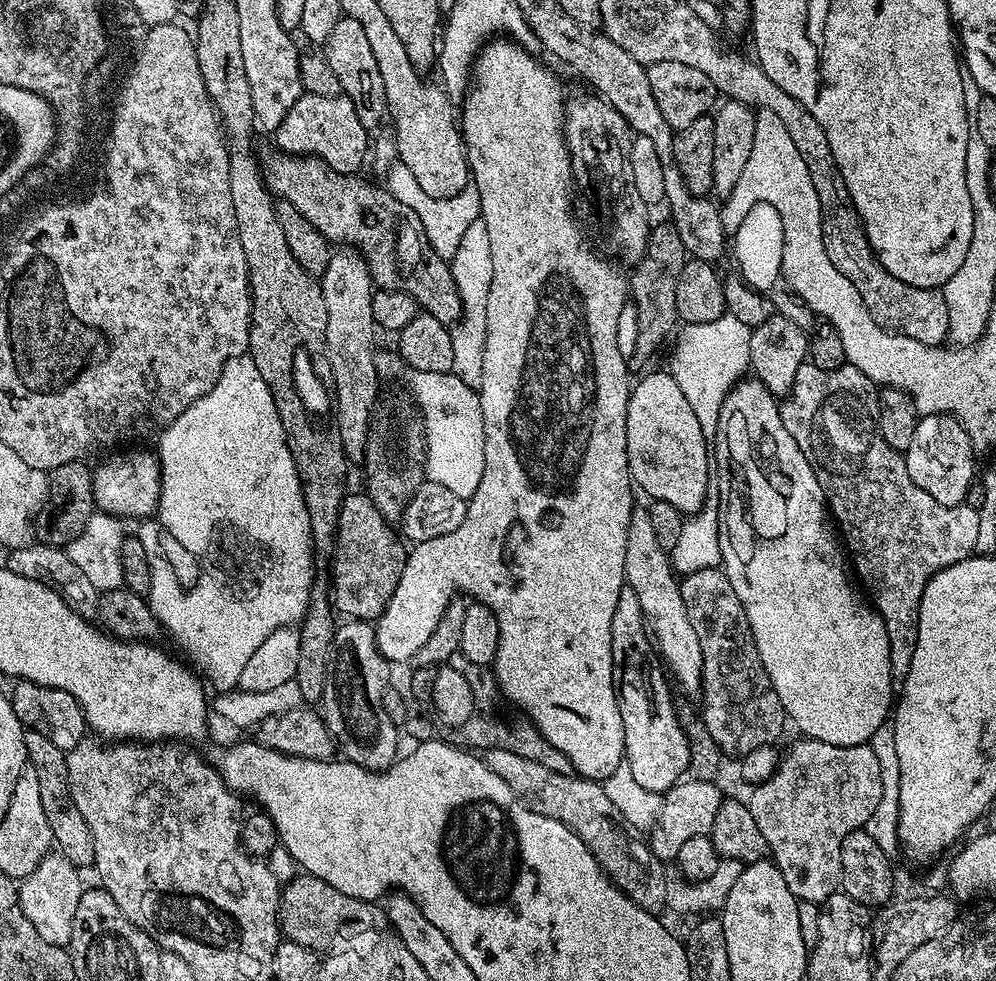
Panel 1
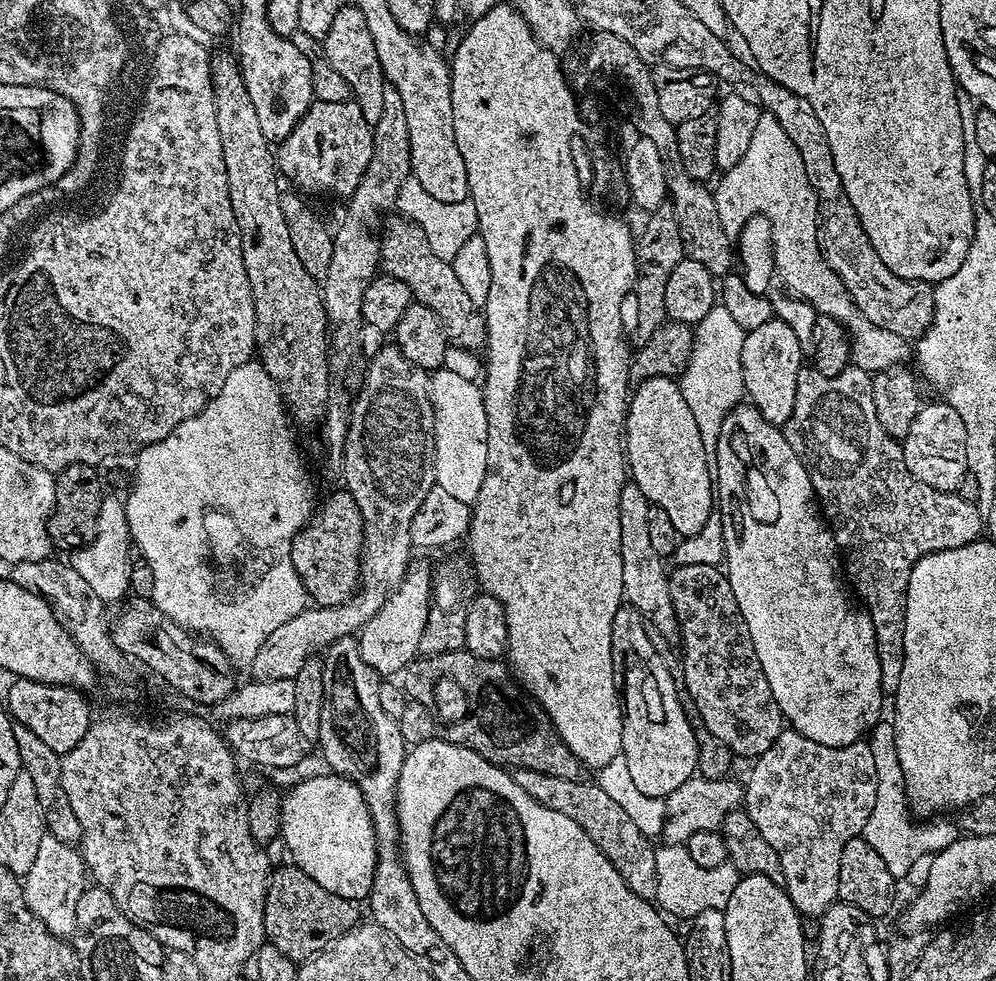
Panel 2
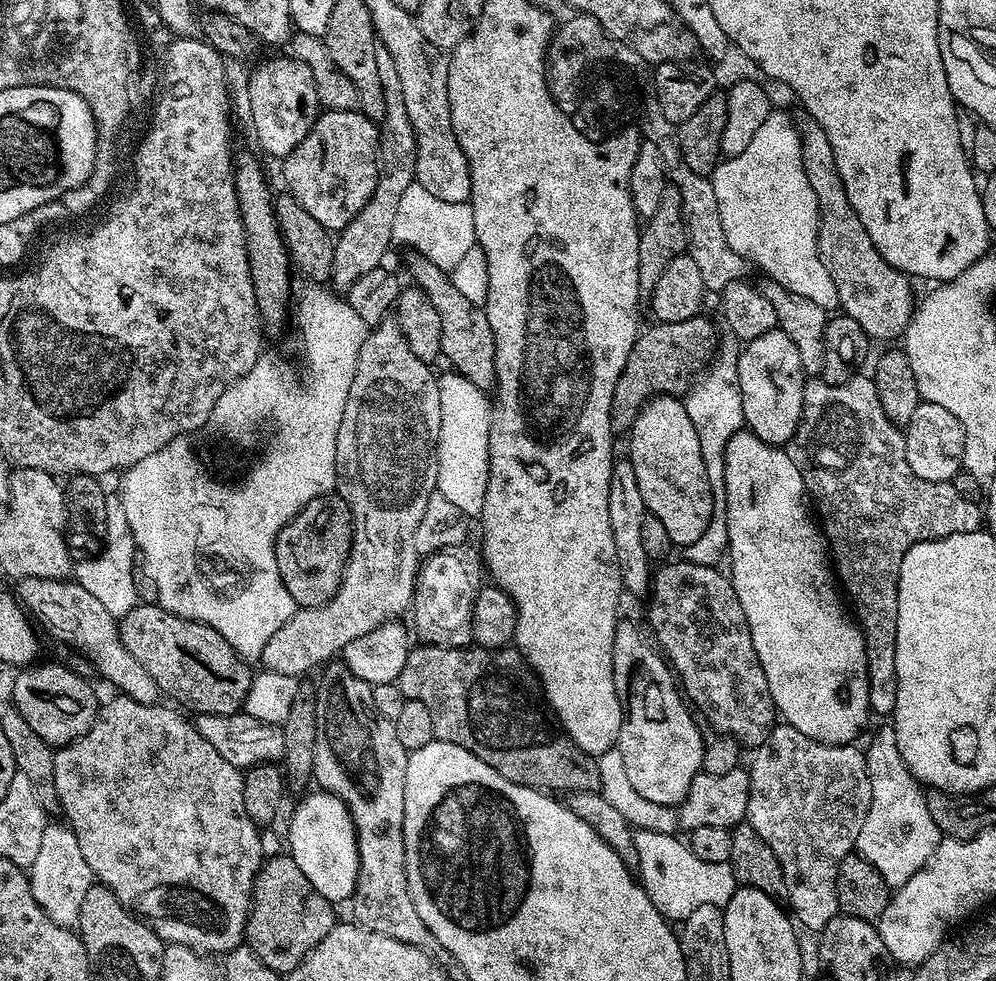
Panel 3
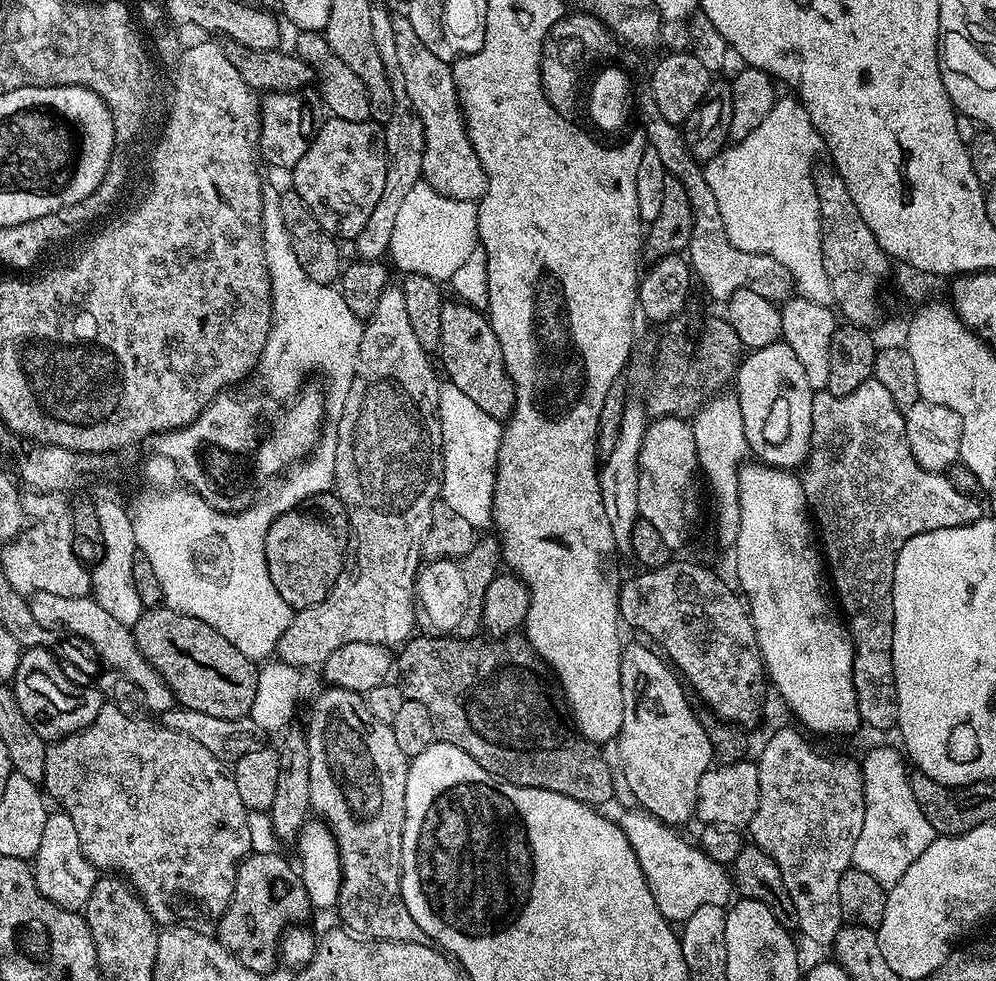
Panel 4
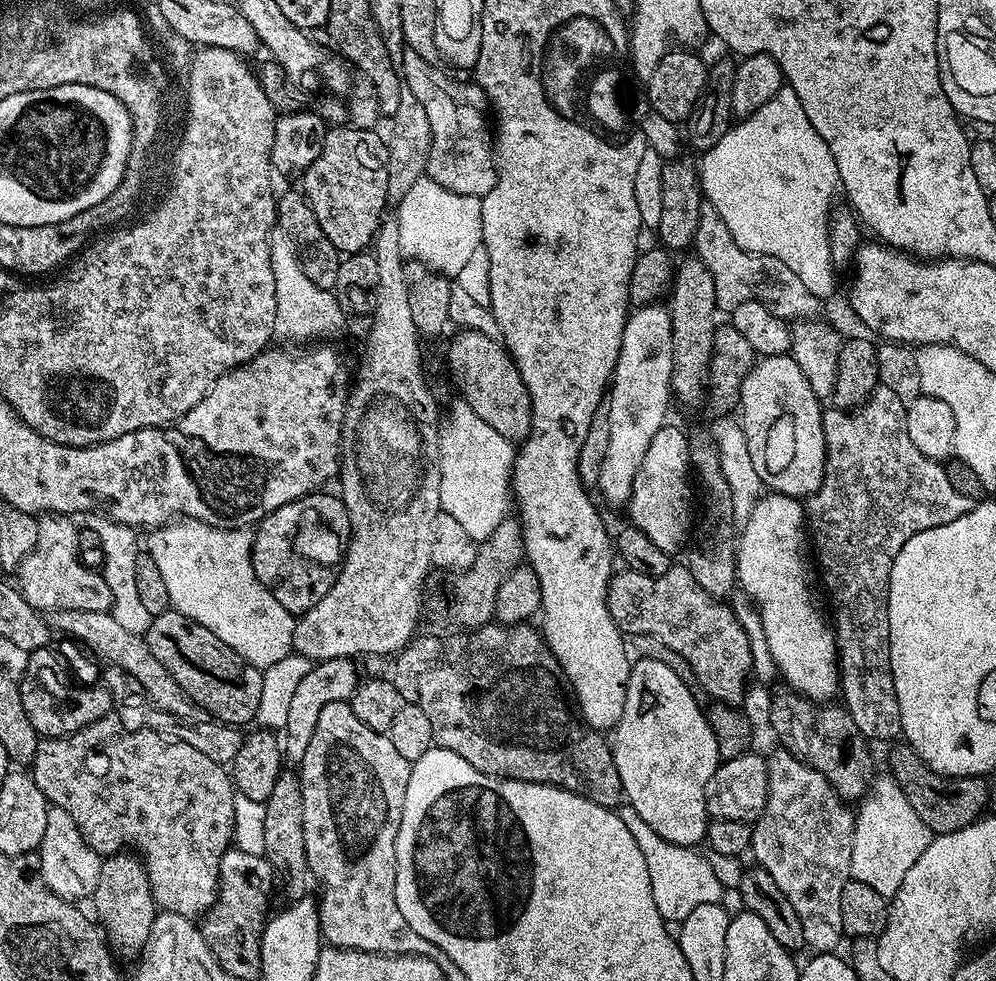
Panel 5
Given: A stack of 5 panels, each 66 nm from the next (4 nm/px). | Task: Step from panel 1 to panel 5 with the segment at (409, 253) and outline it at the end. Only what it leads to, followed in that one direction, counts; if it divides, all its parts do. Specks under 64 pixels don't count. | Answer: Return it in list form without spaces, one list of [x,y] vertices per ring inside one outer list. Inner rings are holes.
[[[464,328],[448,344],[448,368],[460,383],[459,395],[472,407],[474,414],[482,418],[502,438],[523,442],[530,434],[532,407],[526,382],[518,374],[507,348],[499,339],[487,336],[476,328]]]

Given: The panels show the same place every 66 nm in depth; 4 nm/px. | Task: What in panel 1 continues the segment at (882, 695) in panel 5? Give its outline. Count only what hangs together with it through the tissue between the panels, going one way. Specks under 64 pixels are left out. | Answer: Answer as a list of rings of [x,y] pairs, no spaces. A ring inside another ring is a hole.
[[[806,362],[798,374],[794,374],[792,387],[780,404],[780,413],[786,430],[790,430],[794,442],[798,442],[802,454],[806,454],[822,486],[839,535],[850,553],[851,567],[863,591],[870,597],[872,607],[880,613],[888,628],[893,677],[903,678],[914,658],[916,619],[928,580],[943,568],[967,560],[975,553],[979,514],[965,503],[956,508],[947,508],[942,506],[942,502],[934,502],[934,498],[930,498],[930,494],[926,494],[926,490],[922,490],[914,478],[910,478],[903,455],[885,442],[876,425],[877,395],[872,380],[853,364],[846,362],[838,370],[818,370],[818,366]]]

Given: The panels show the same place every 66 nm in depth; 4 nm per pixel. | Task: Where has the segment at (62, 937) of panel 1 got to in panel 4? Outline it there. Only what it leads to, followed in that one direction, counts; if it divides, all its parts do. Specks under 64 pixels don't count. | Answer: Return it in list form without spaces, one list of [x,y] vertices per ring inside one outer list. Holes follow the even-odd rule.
[[[59,810],[49,811],[46,827],[42,829],[42,843],[38,846],[34,857],[34,871],[38,890],[50,902],[62,906],[70,912],[80,912],[90,898],[90,890],[94,890],[94,882],[98,879],[98,869],[82,854],[82,842],[78,842],[78,833],[70,814]]]

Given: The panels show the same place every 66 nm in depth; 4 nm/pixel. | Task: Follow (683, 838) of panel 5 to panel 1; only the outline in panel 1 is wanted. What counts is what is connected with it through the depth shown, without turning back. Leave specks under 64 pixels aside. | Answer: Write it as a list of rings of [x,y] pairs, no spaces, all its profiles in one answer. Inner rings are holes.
[[[626,586],[620,591],[612,623],[612,679],[620,701],[624,727],[624,754],[631,773],[634,774],[638,784],[646,790],[663,794],[688,771],[690,736],[687,731],[684,733],[680,729],[680,724],[676,721],[676,708],[672,705],[672,692],[668,689],[670,680],[662,667],[661,657],[654,651],[654,644],[642,614],[642,606],[638,606],[638,594],[634,594],[634,590]]]

